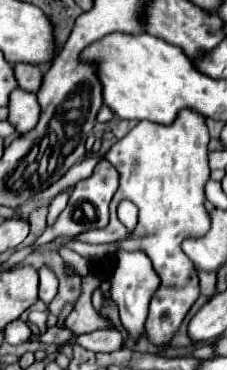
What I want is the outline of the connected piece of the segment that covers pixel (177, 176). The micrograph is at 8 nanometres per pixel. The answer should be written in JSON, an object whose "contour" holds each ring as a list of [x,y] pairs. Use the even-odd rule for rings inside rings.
{"contour":[[[183,110],[173,126],[139,122],[105,154],[105,160],[119,172],[119,190],[111,200],[111,222],[103,230],[87,230],[73,238],[75,242],[87,244],[117,244],[117,250],[137,250],[149,256],[161,284],[151,298],[145,330],[147,340],[157,348],[171,344],[183,318],[201,294],[195,264],[183,252],[181,244],[187,238],[205,236],[211,228],[211,218],[205,208],[205,184],[211,174],[207,164],[209,140],[205,118],[191,110]],[[121,200],[131,200],[139,210],[137,224],[131,232],[117,218]]]}

